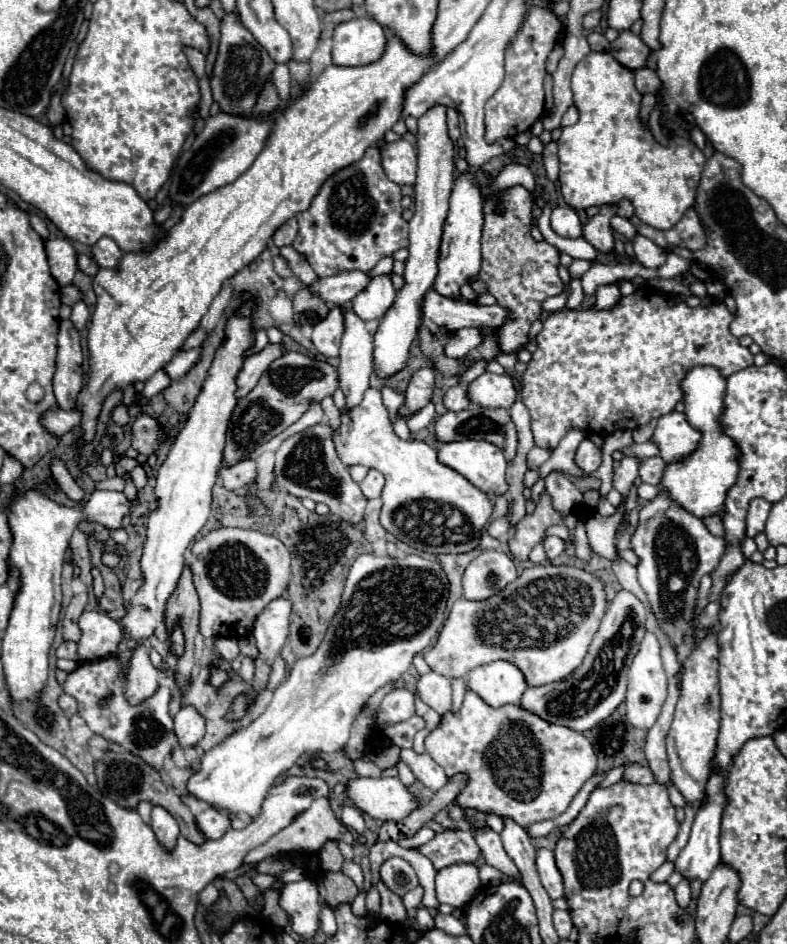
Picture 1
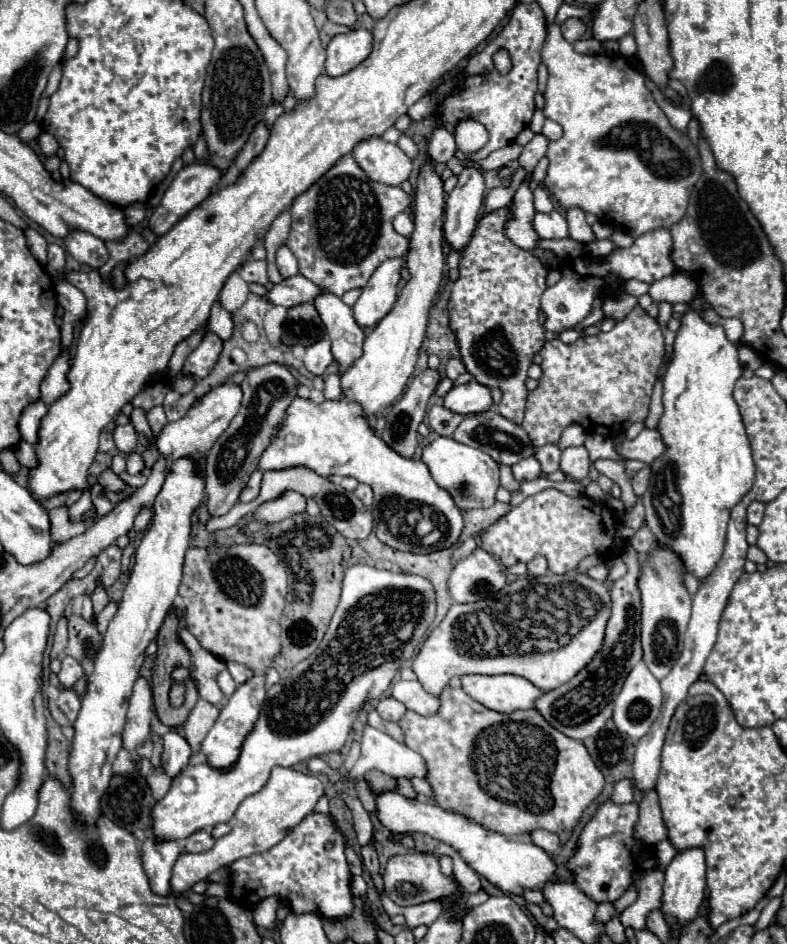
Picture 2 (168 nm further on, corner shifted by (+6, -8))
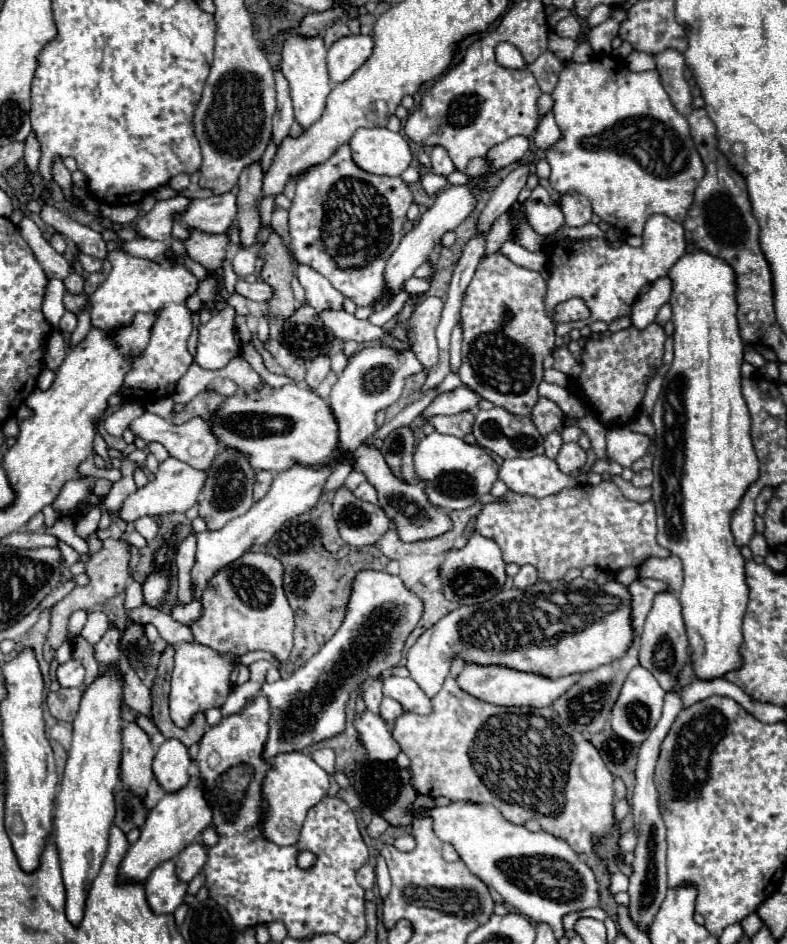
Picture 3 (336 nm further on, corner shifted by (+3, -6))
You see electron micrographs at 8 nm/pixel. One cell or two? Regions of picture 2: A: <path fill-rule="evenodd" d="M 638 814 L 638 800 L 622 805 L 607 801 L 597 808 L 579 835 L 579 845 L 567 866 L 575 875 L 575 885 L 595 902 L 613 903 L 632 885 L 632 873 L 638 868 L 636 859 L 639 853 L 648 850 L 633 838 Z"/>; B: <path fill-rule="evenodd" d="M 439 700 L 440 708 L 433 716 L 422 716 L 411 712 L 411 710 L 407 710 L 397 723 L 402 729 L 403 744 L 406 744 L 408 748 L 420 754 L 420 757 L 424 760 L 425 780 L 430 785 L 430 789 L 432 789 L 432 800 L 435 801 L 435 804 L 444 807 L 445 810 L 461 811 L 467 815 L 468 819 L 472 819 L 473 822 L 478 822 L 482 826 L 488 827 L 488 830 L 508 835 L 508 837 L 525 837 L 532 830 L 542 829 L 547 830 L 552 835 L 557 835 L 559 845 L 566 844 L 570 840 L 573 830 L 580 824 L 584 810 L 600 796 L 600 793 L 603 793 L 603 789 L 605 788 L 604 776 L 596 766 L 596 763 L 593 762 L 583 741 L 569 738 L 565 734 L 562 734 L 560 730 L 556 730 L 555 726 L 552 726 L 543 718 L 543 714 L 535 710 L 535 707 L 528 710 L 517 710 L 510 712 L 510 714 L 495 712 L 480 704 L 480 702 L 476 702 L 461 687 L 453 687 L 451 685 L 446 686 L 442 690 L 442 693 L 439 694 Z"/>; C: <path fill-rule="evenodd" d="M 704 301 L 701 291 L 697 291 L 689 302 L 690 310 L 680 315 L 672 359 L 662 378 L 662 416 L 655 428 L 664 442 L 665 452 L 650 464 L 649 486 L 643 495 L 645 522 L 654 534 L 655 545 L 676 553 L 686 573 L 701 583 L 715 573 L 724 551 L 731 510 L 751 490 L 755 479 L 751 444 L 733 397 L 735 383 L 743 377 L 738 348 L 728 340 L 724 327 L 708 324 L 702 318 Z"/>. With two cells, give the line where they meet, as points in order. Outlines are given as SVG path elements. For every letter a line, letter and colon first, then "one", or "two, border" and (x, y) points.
A: one
B: one
C: one

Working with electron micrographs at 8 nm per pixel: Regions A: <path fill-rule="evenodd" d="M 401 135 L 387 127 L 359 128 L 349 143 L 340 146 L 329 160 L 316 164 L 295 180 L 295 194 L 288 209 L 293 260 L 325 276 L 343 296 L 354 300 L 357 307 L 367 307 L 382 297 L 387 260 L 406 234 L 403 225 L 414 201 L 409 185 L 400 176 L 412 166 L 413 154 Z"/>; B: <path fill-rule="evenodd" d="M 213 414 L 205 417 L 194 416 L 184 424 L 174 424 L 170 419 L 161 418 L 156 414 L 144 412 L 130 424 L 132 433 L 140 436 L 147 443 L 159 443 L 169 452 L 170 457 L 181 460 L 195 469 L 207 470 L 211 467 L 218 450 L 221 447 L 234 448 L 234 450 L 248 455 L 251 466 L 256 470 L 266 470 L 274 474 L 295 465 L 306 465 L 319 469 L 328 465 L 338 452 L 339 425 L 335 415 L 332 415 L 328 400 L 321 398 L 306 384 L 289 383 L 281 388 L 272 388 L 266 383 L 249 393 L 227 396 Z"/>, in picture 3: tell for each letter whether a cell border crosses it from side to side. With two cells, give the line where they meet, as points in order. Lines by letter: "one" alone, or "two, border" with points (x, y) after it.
A: two, border (347, 145), (350, 147), (352, 159), (366, 171), (399, 177)
B: two, border (212, 414), (210, 417), (211, 432), (222, 446)

